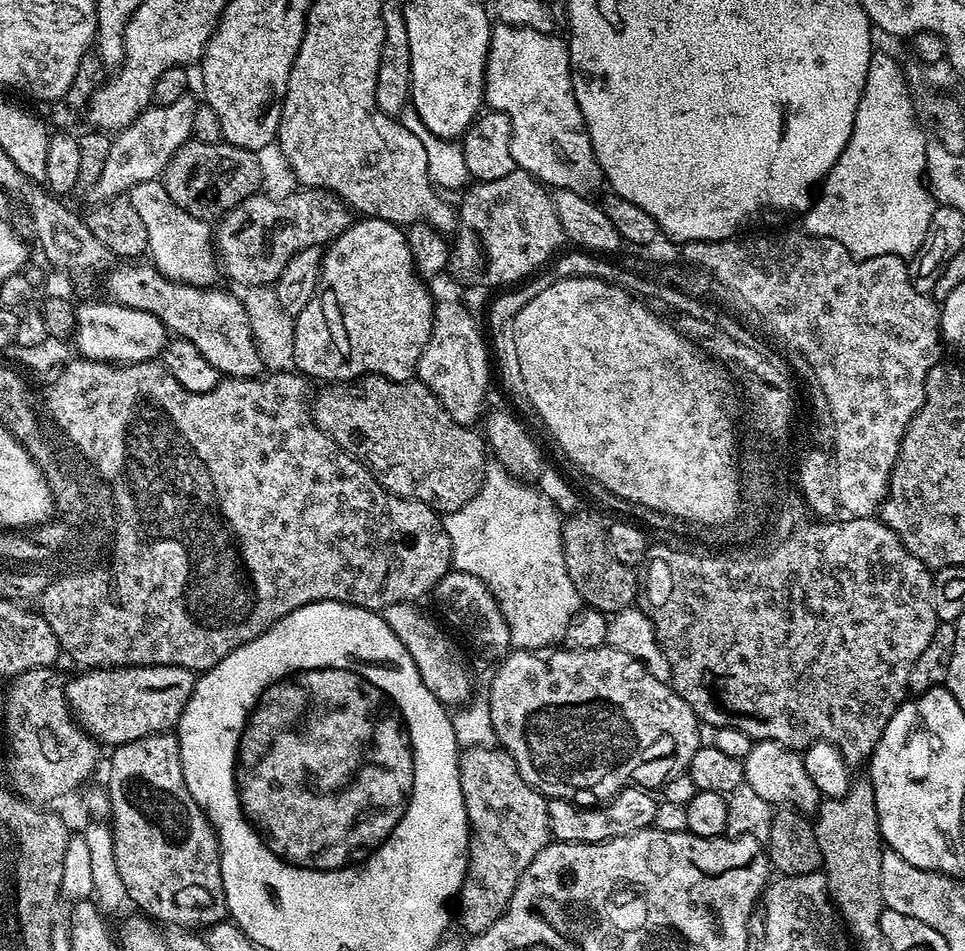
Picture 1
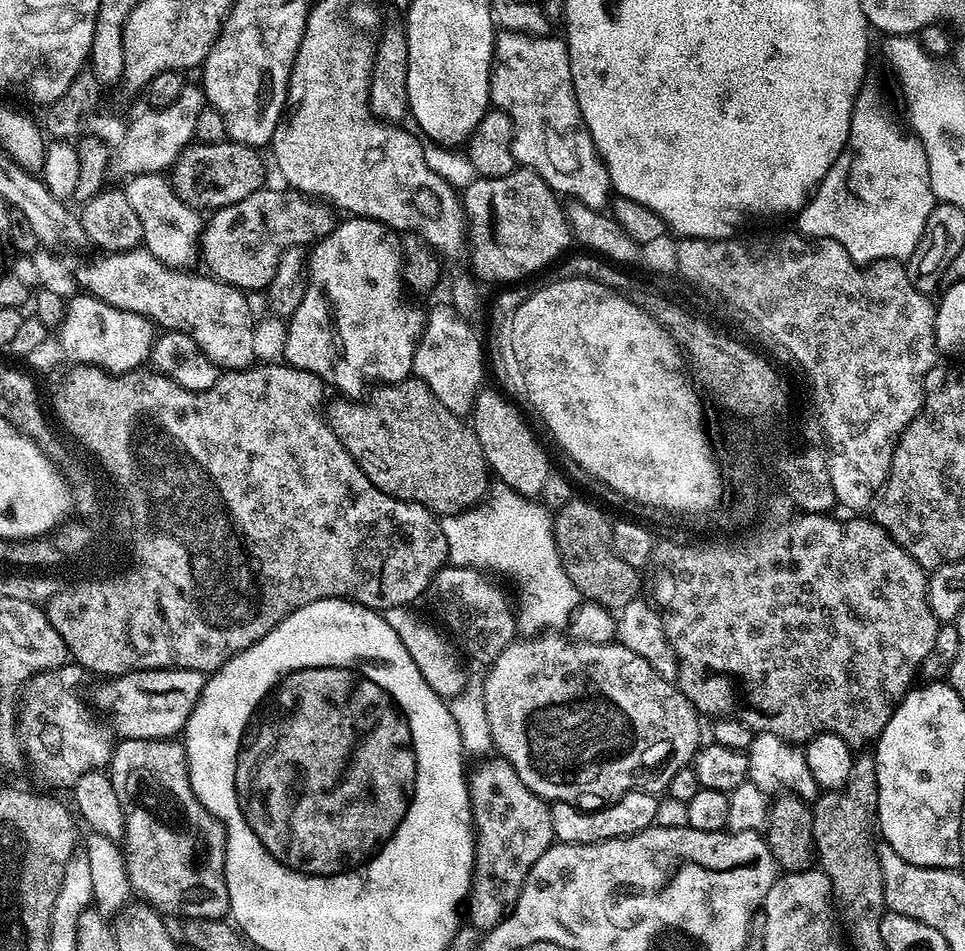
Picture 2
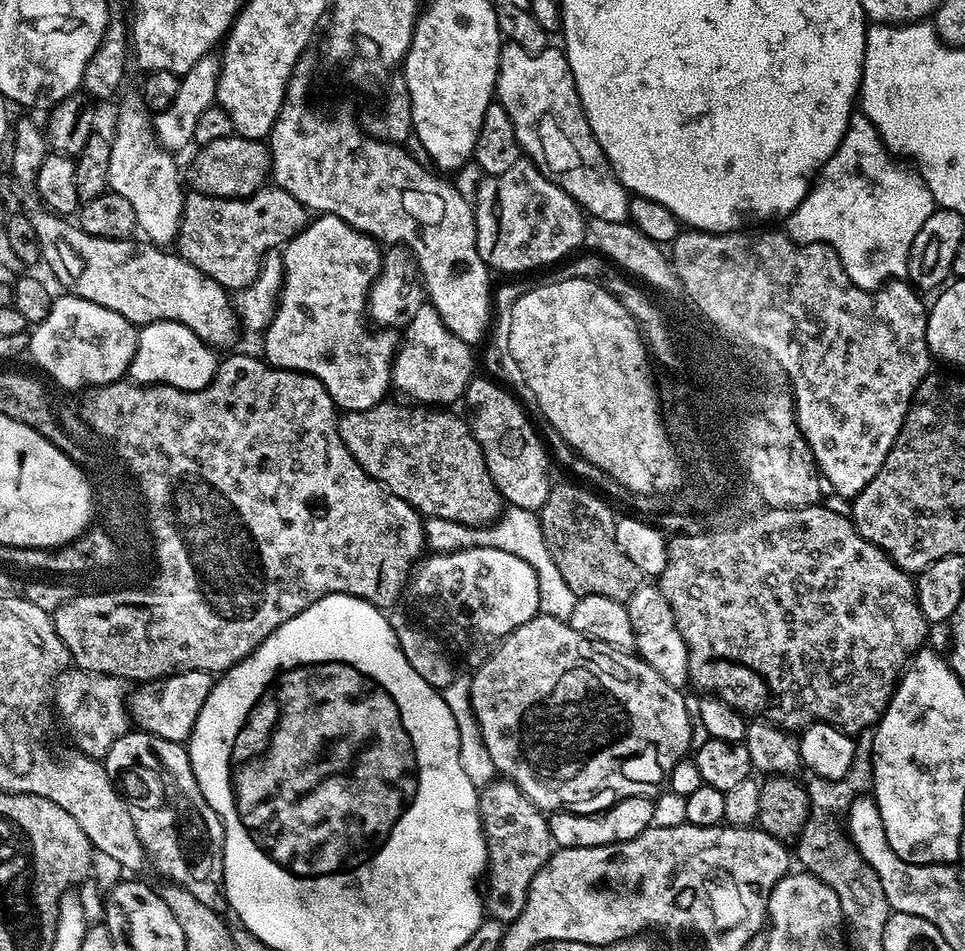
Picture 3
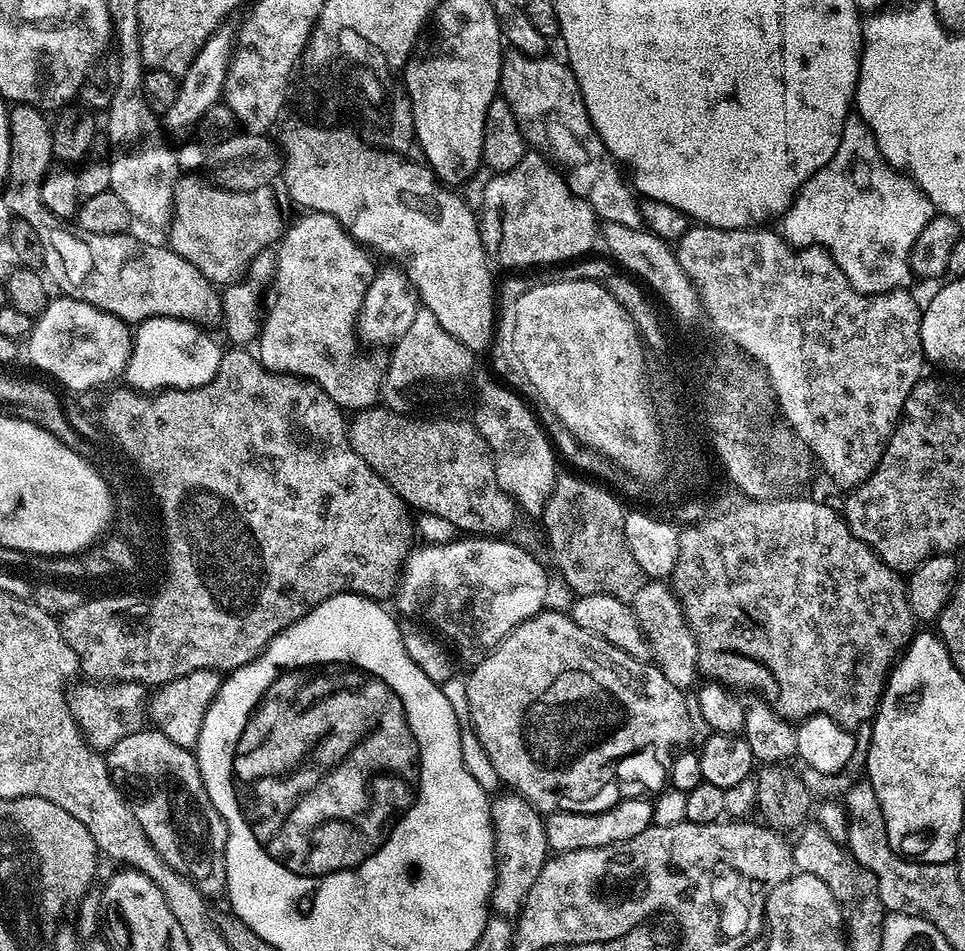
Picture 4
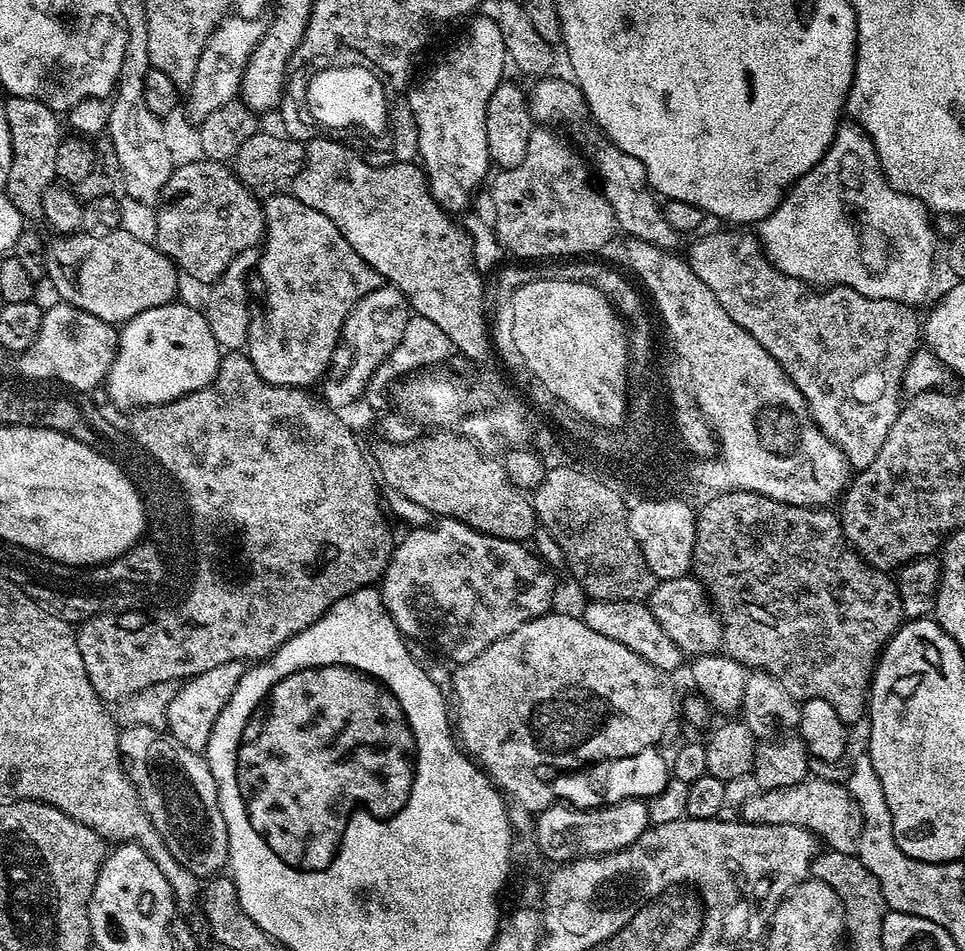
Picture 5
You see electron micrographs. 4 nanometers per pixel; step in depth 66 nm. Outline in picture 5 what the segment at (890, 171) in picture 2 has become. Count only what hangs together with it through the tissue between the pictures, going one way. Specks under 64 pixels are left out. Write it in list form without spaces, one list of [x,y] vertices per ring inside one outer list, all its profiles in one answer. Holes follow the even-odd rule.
[[[855,122],[841,123],[836,129],[836,136],[832,139],[828,152],[801,180],[796,181],[787,192],[784,193],[784,201],[779,204],[765,220],[758,225],[758,239],[764,255],[779,272],[785,272],[787,276],[795,280],[802,280],[809,286],[840,286],[858,290],[866,298],[875,300],[897,300],[899,304],[909,306],[919,305],[919,300],[928,292],[932,284],[932,224],[928,221],[929,209],[917,196],[911,196],[905,192],[899,192],[896,187],[884,177],[880,168],[880,159],[874,150],[872,140],[866,135],[863,128]]]

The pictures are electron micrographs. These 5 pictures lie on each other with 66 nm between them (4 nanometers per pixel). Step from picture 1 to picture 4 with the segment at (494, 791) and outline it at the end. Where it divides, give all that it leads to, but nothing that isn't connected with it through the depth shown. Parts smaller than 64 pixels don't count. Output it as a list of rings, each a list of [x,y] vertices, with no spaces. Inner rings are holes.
[[[502,795],[491,801],[492,833],[496,839],[496,885],[492,888],[490,908],[497,916],[516,918],[524,911],[526,898],[534,882],[538,882],[542,866],[550,859],[550,849],[544,829],[545,817],[523,796]]]

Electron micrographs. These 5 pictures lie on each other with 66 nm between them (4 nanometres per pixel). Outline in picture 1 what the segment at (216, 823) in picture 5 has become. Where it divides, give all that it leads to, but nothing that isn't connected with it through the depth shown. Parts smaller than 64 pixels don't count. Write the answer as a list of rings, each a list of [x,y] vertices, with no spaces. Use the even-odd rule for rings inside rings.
[[[157,734],[154,736],[143,736],[137,740],[132,740],[129,744],[119,745],[112,756],[112,769],[108,772],[108,784],[106,791],[112,810],[110,813],[110,827],[114,846],[114,859],[117,863],[118,874],[122,878],[122,883],[127,892],[127,899],[136,903],[143,915],[153,921],[164,924],[177,924],[180,930],[207,930],[213,924],[222,924],[229,919],[228,903],[224,893],[224,883],[222,882],[222,866],[220,865],[220,839],[216,837],[216,830],[208,820],[208,815],[194,802],[188,787],[184,785],[184,775],[182,774],[182,762],[180,761],[180,741],[172,734]]]

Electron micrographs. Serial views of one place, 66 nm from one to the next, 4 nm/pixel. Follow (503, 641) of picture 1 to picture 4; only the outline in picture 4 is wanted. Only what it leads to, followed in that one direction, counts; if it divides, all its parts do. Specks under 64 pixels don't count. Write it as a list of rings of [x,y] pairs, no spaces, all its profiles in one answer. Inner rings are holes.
[[[452,538],[442,544],[425,543],[423,547],[413,547],[400,570],[394,589],[395,611],[401,617],[421,616],[429,620],[445,636],[443,639],[452,648],[456,647],[455,655],[460,655],[468,666],[479,664],[517,626],[545,611],[548,576],[543,566],[526,549],[511,544],[508,538]]]

